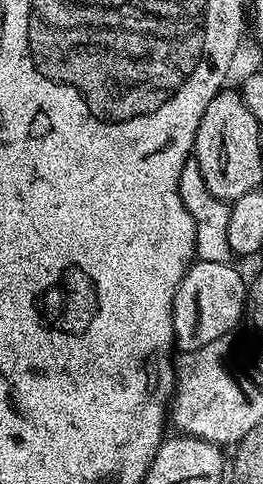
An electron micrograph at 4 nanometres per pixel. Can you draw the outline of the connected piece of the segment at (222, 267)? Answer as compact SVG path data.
M194 260L179 283L173 304L173 340L181 353L194 353L196 349L215 343L215 339L229 337L232 329L247 313L247 281L241 278L236 264L207 263Z

